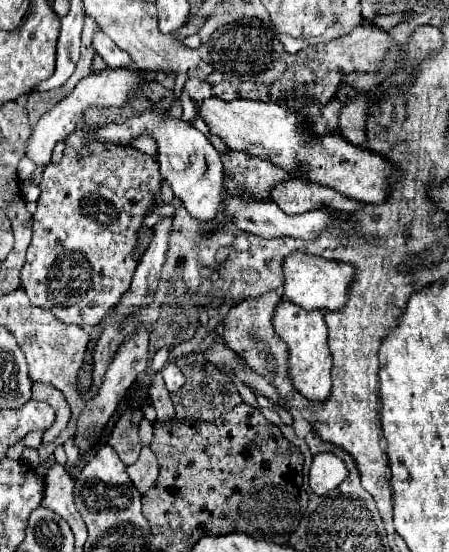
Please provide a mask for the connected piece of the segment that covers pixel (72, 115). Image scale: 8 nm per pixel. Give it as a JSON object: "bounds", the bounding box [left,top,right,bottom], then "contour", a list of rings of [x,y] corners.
{"bounds":[25,67,143,165],"contour":[[[119,67],[119,69],[105,69],[99,73],[91,73],[87,75],[81,83],[77,83],[77,87],[65,95],[49,113],[45,113],[39,123],[35,125],[27,145],[25,145],[25,157],[31,159],[35,165],[49,165],[51,163],[51,153],[53,147],[59,141],[67,141],[67,137],[83,123],[83,111],[89,105],[99,105],[99,107],[121,107],[127,97],[137,89],[137,85],[143,81],[141,71],[131,71],[127,67]]]}

